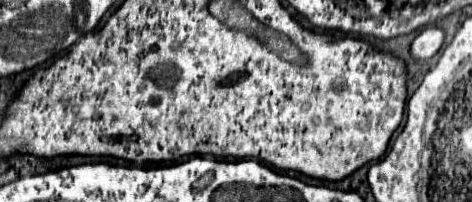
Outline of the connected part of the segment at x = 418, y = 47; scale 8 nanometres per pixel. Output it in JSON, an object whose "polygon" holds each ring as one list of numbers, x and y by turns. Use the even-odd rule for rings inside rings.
{"polygon":[[425,27,413,41,409,53,415,61,431,59,443,43,443,31,439,27]]}

